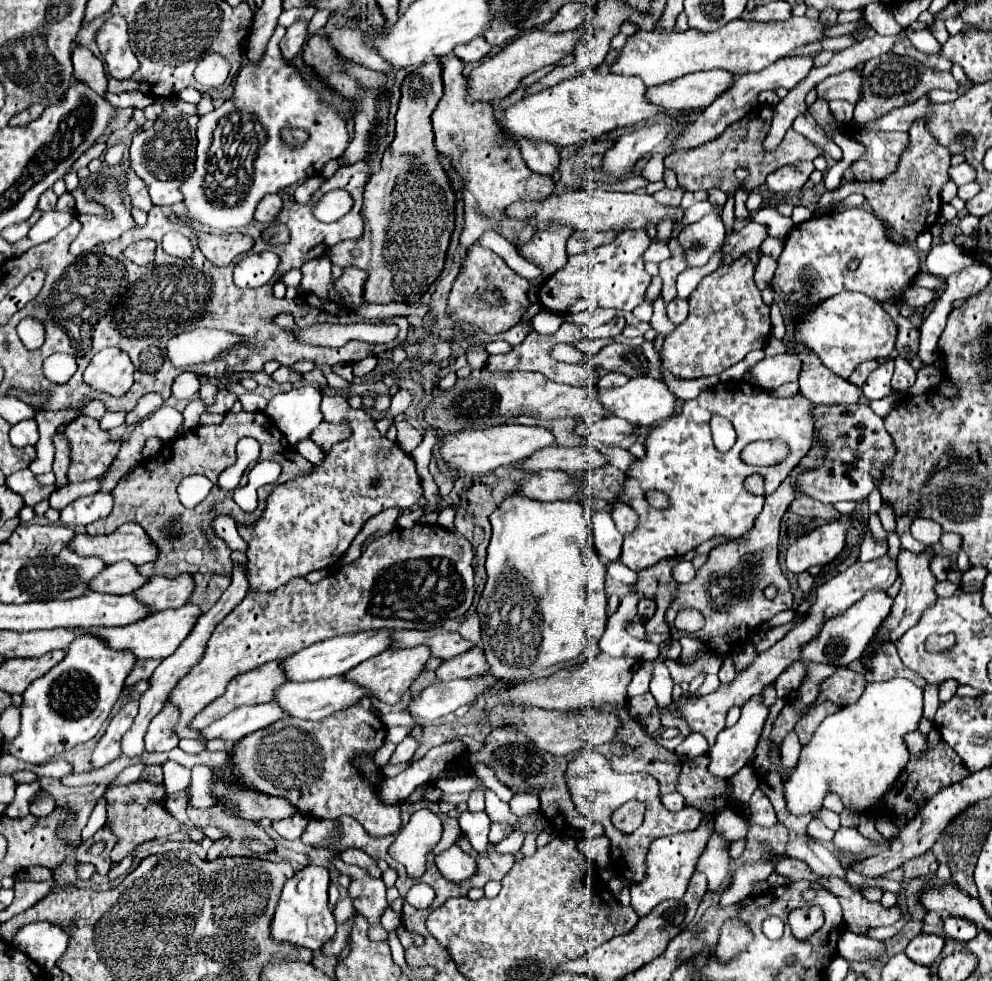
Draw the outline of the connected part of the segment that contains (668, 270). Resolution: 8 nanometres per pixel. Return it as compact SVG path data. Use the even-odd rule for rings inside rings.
M671 239L667 242L669 250L671 250L671 258L663 260L659 264L659 276L663 280L663 292L661 292L661 298L665 304L669 304L673 298L675 298L675 280L677 276L687 268L687 264L683 264L683 252L679 250L679 242L677 239Z

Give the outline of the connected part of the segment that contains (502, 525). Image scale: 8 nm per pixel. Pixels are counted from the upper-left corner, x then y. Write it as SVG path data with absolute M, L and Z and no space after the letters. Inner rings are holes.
M521 494L507 496L489 516L491 542L487 548L487 584L477 604L481 618L481 648L485 652L489 670L477 678L461 678L445 684L431 684L419 698L413 698L407 712L421 720L437 720L463 704L473 704L495 682L515 686L515 682L533 682L549 678L567 666L583 664L601 654L599 638L607 626L607 596L603 590L605 564L595 548L587 548L589 526L583 520L583 506L577 501L539 502L523 498Z

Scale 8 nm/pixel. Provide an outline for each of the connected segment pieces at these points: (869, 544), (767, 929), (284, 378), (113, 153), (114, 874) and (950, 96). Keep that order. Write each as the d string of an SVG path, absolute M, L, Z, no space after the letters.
M865 528L865 538L863 538L863 544L861 544L861 552L859 552L859 558L861 562L869 562L869 560L875 560L879 556L885 556L887 554L887 544L877 544L873 542L873 538L869 536L867 528Z
M770 917L763 922L762 931L768 938L778 939L784 932L784 922L779 917Z
M281 366L273 374L271 378L275 382L297 382L297 380L302 380L302 374L292 371L288 366Z
M118 144L107 149L105 154L105 162L107 165L118 164L123 156L123 153L126 149L125 144Z
M128 854L122 859L108 874L110 880L115 880L121 875L125 875L132 864L133 854Z
M969 80L965 86L959 86L959 88L953 92L938 89L931 90L928 94L928 99L934 104L951 102L959 98L959 96L965 94L965 92L969 91L973 87L973 84L974 83Z

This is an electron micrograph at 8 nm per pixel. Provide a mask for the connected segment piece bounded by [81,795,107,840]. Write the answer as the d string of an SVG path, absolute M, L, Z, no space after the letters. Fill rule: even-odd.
M104 795L98 800L96 807L94 808L92 814L90 815L87 825L81 832L81 838L83 840L88 840L92 838L94 834L104 826L106 823L106 800Z

